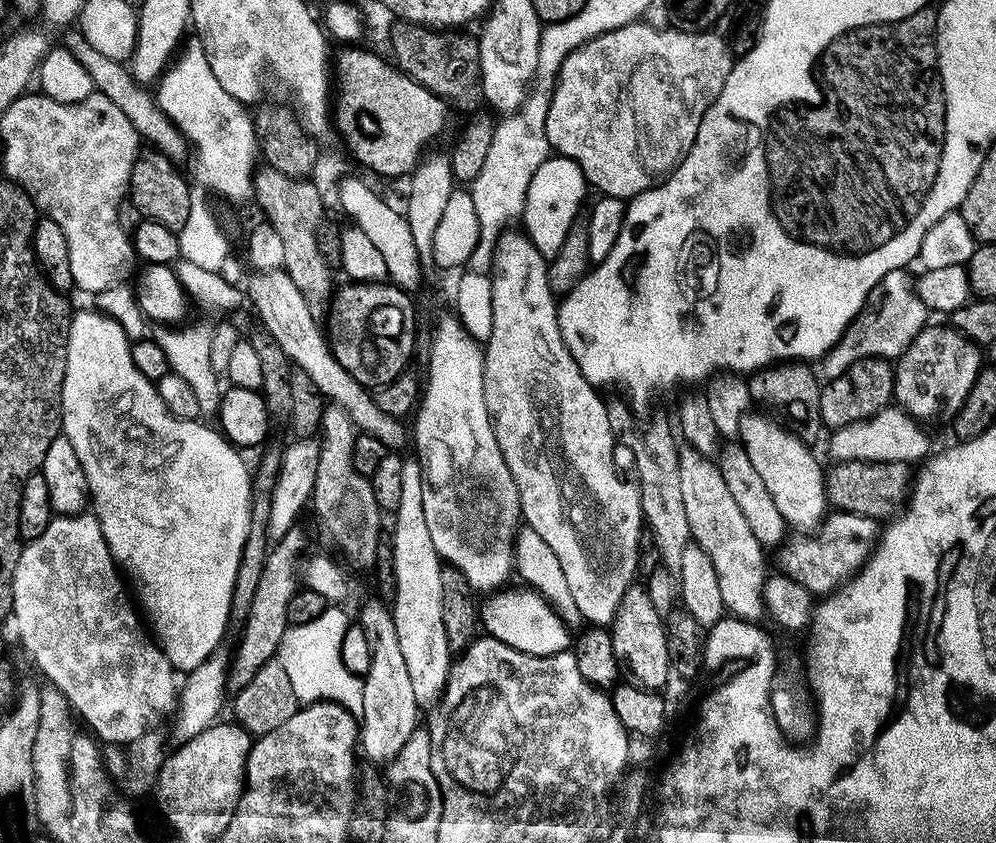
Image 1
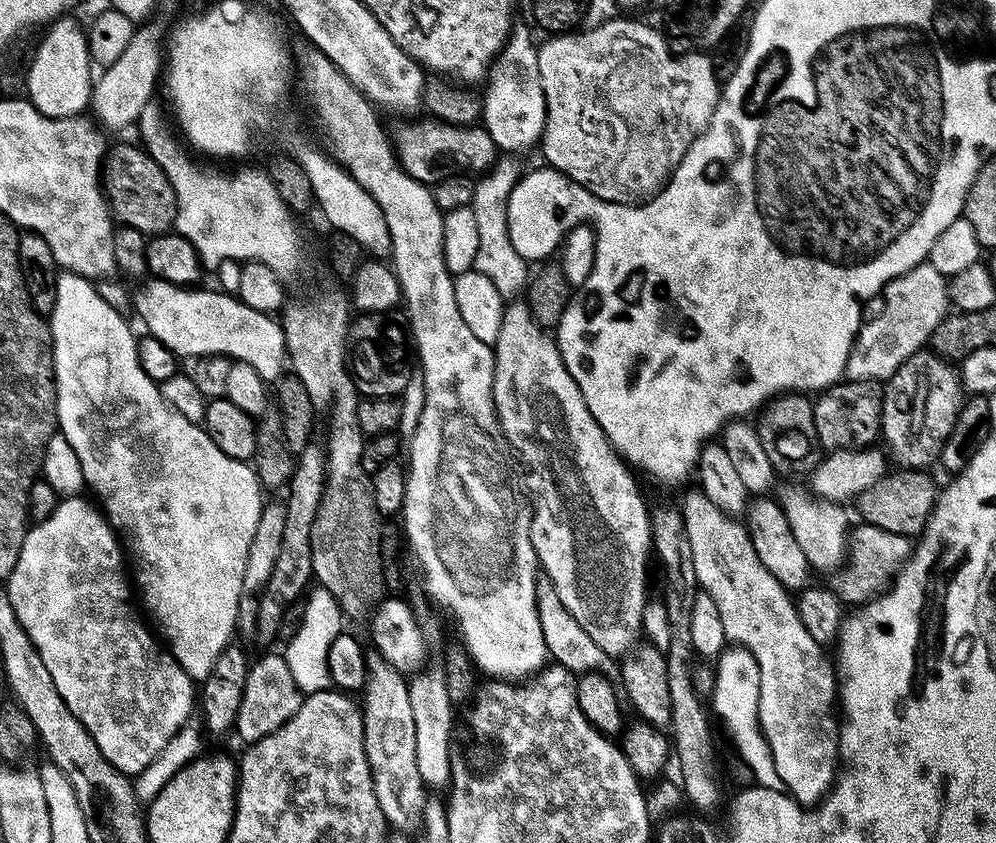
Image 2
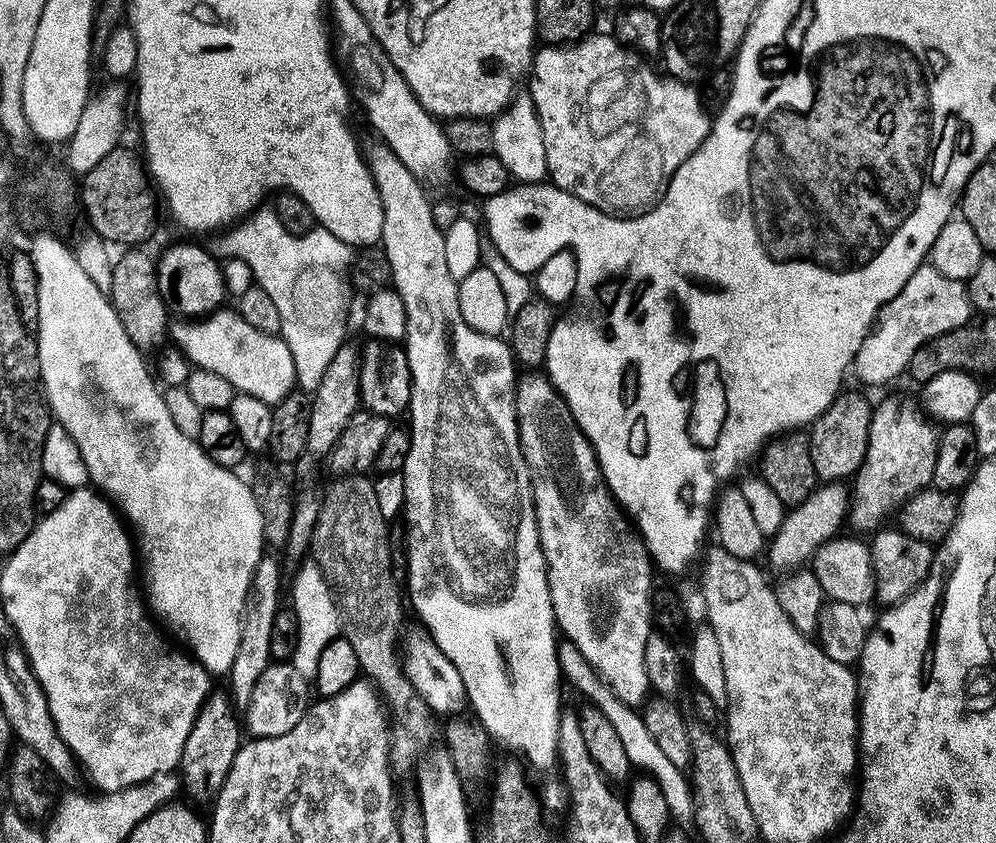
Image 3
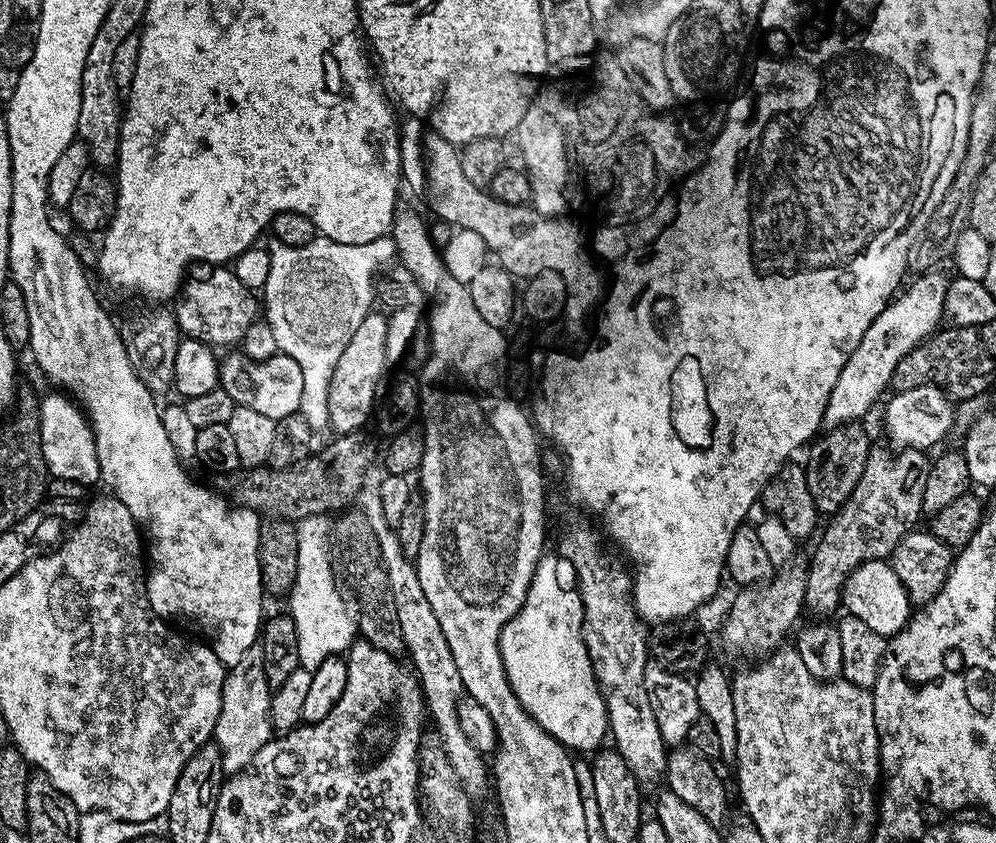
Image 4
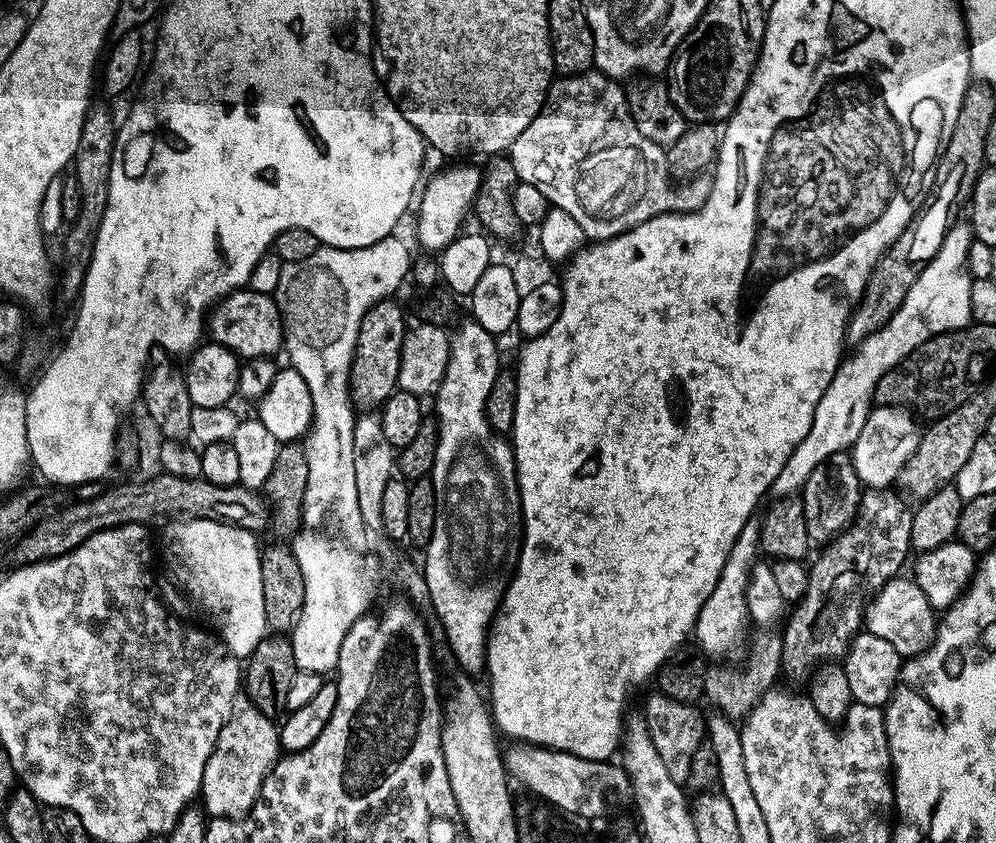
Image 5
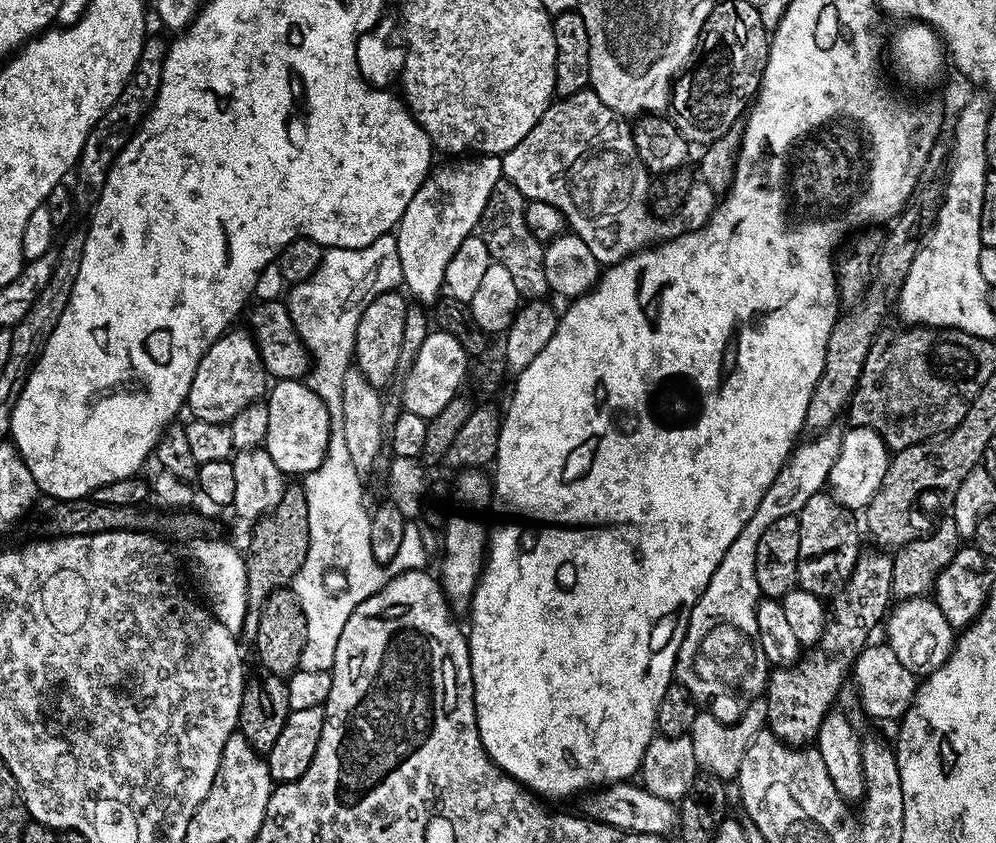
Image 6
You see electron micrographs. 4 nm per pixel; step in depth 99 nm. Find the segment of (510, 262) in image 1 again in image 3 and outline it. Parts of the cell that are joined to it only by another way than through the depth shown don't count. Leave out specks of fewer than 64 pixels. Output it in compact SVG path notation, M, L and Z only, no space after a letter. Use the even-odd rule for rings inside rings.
M536 370L524 375L516 382L516 421L520 427L522 452L532 475L536 525L544 561L548 567L548 589L559 631L563 639L574 645L590 662L592 668L622 702L633 706L643 705L650 696L643 654L647 638L654 631L652 557L640 539L633 521L616 503L612 492L604 483L596 451L592 449L591 442L582 434L582 430L572 421L568 404L556 393L556 387L547 375Z

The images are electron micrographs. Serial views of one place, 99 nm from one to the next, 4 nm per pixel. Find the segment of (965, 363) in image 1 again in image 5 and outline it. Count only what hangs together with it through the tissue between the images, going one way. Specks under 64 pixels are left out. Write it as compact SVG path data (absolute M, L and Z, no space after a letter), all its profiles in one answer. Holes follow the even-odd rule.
M896 490L865 491L861 495L860 510L854 523L831 541L821 551L825 552L810 564L805 596L791 609L786 620L788 625L782 631L780 663L787 672L789 668L790 679L807 677L817 667L816 660L836 662L844 657L848 645L861 631L866 601L886 582L901 575L903 568L900 567L912 548L912 518L907 511L904 513L903 499L905 497Z

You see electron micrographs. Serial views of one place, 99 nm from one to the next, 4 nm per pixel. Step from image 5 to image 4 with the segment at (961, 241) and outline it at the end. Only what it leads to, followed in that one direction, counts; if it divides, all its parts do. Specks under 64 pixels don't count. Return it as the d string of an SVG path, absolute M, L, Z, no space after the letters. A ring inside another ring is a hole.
M928 272L925 276L918 277L912 285L909 283L882 310L882 314L874 318L870 330L862 334L862 342L858 342L846 366L842 366L838 382L834 382L834 390L824 411L824 424L829 429L863 421L863 416L871 410L872 403L883 394L884 387L887 389L891 385L898 362L902 362L909 350L917 348L941 327L940 319L943 321L946 316L944 303L949 283L949 277L944 277L942 273Z

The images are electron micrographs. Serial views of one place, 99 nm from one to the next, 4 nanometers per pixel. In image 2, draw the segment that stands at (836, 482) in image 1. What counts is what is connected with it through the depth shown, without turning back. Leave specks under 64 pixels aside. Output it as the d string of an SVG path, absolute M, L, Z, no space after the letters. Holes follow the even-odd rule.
M892 470L878 482L871 484L865 492L855 497L854 505L860 511L859 519L870 526L890 530L890 534L902 534L916 538L924 531L936 505L938 487L924 470Z

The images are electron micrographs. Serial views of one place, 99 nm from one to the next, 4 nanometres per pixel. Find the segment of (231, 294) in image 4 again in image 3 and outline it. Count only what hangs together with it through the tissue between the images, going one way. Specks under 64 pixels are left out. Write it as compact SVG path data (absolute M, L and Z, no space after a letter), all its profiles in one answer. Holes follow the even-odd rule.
M172 244L155 257L158 290L168 308L175 315L177 312L177 317L203 318L225 303L228 290L224 285L224 269L221 261L209 252L196 244Z

